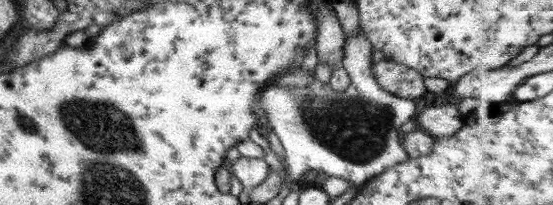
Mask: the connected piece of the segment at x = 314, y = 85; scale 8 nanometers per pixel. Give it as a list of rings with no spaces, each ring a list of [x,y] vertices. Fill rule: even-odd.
[[[361,27],[357,34],[354,38],[346,39],[344,64],[351,85],[345,91],[339,93],[331,89],[330,83],[320,82],[314,77],[314,73],[309,73],[299,64],[285,69],[283,77],[279,77],[277,81],[269,81],[269,87],[261,91],[256,105],[265,110],[267,117],[264,122],[270,127],[271,132],[275,132],[284,147],[284,169],[291,181],[299,181],[309,169],[316,169],[331,177],[347,179],[353,187],[359,189],[364,182],[410,158],[403,148],[400,127],[416,117],[417,105],[414,100],[397,97],[379,86],[371,72],[376,55],[369,41],[362,35]]]

